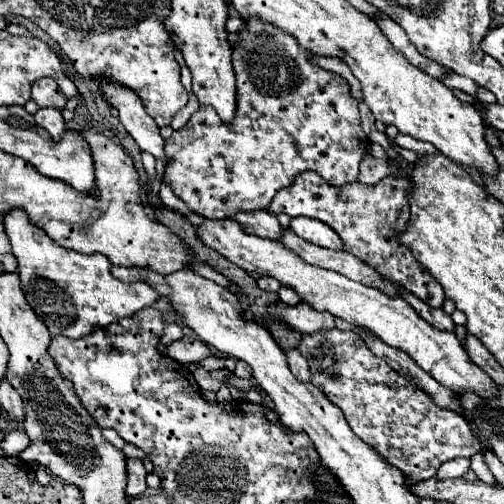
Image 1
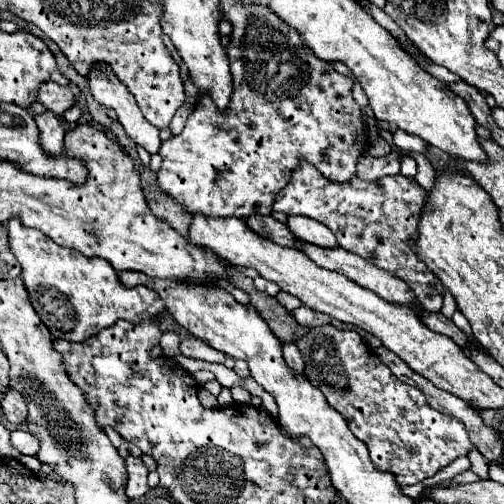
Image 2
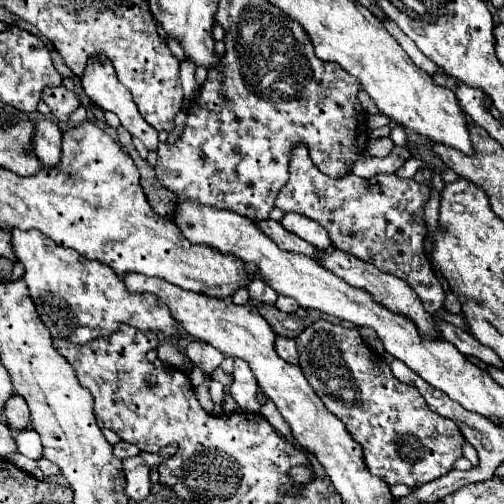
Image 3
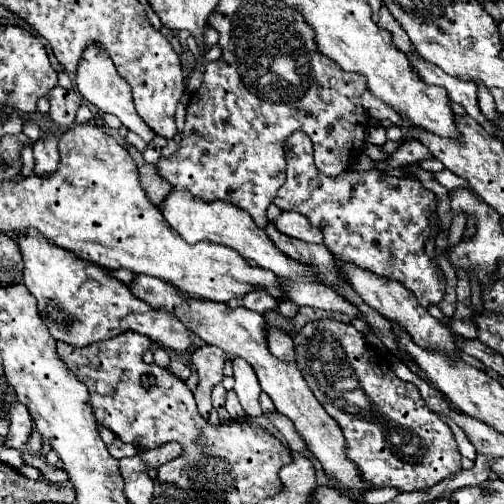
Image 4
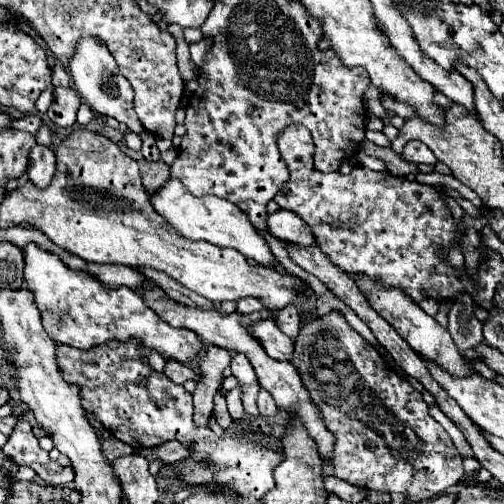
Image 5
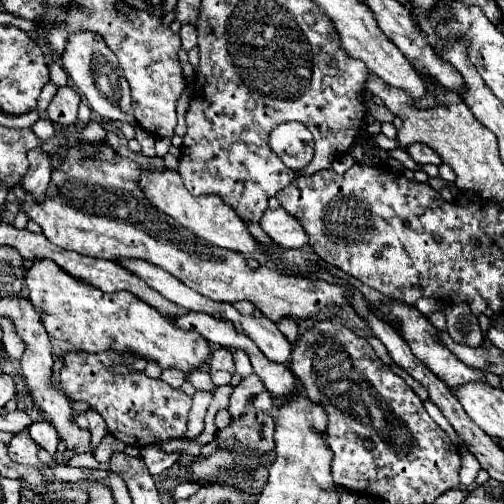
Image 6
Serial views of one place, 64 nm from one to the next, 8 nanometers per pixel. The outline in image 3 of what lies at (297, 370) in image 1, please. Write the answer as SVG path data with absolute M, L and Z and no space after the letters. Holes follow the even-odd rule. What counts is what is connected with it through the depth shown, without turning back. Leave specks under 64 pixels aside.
M276 336L274 350L278 352L278 356L280 356L280 358L288 360L290 364L298 364L298 352L296 352L296 346L294 346L294 340L292 340L292 338Z

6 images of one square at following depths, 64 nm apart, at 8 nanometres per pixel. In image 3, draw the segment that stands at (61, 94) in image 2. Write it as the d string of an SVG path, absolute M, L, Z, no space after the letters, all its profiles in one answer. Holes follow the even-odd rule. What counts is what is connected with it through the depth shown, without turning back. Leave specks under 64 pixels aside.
M52 86L52 88L46 88L44 94L42 94L42 100L50 106L50 112L60 120L60 122L68 122L70 114L80 106L80 100L78 96L64 88L64 86Z

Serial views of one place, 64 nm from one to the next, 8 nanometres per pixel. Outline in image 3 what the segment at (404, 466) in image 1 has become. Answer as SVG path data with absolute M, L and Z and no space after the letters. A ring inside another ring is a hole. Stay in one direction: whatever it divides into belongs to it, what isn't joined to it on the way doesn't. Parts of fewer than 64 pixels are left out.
M316 320L296 338L296 348L300 370L324 406L342 420L352 440L360 444L364 464L372 476L380 476L390 486L404 484L408 488L418 488L454 468L454 462L462 456L462 434L456 424L432 412L428 404L424 404L416 386L402 384L396 376L392 376L388 364L384 364L384 360L364 344L358 328L344 328L342 324Z

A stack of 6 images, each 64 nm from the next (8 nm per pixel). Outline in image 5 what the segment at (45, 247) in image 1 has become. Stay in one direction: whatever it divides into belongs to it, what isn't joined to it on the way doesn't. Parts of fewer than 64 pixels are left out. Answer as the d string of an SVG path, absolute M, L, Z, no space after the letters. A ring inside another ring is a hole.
M28 248L28 252L24 252L26 258L26 288L34 294L34 302L42 314L42 324L46 334L58 342L58 344L68 344L80 350L90 350L92 346L98 344L106 344L108 340L120 340L120 342L128 342L128 340L140 340L140 344L148 350L156 350L164 360L176 360L176 362L192 362L194 356L198 356L204 348L202 340L186 330L186 328L172 328L170 324L162 322L162 318L148 308L148 304L142 300L140 294L132 292L130 288L118 288L116 292L112 292L112 288L104 288L104 284L96 284L96 280L88 280L88 276L80 276L80 272L68 272L68 268L64 268L64 264L60 264L60 260L56 260L56 256L48 256L48 252L40 252L40 248Z

